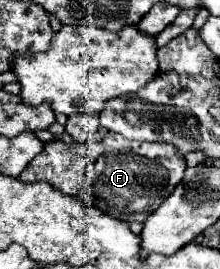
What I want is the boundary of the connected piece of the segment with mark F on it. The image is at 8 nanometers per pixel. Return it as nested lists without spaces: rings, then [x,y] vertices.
[[[107,134],[105,138],[89,138],[85,144],[65,144],[59,140],[47,142],[43,152],[35,156],[35,160],[21,172],[23,182],[49,182],[57,190],[69,196],[77,196],[81,200],[91,202],[97,206],[101,212],[109,212],[111,216],[125,220],[125,222],[145,222],[149,212],[153,212],[173,190],[175,186],[183,180],[185,172],[185,156],[173,146],[165,142],[133,142],[117,134]]]

